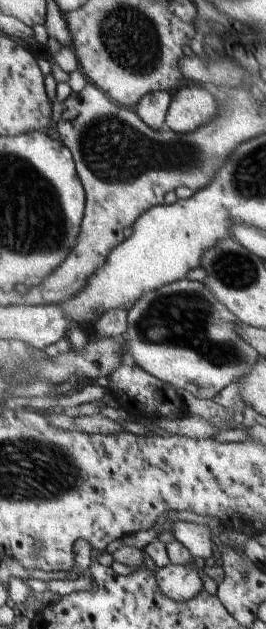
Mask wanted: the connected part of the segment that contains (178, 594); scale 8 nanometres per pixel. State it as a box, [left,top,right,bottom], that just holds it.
[155,559,203,601]

